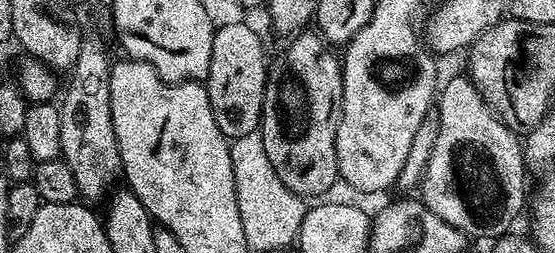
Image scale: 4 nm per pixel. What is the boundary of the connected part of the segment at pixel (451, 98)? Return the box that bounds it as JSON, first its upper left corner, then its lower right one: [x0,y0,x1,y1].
[418,75,526,213]

